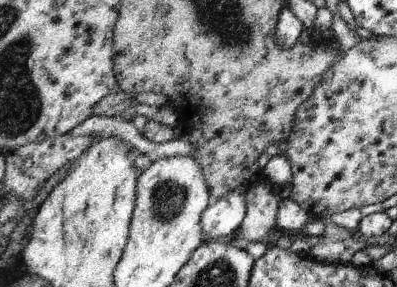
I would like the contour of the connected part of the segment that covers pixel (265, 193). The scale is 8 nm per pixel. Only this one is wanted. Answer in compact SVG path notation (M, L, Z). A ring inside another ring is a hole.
M270 181L258 184L246 195L246 218L237 236L249 241L262 241L277 226L278 204L281 201L274 184Z

